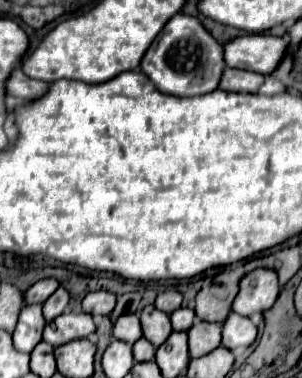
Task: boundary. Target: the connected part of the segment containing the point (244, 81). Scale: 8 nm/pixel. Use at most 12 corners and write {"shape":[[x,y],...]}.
{"shape":[[226,68],[218,88],[256,92],[262,74]]}

